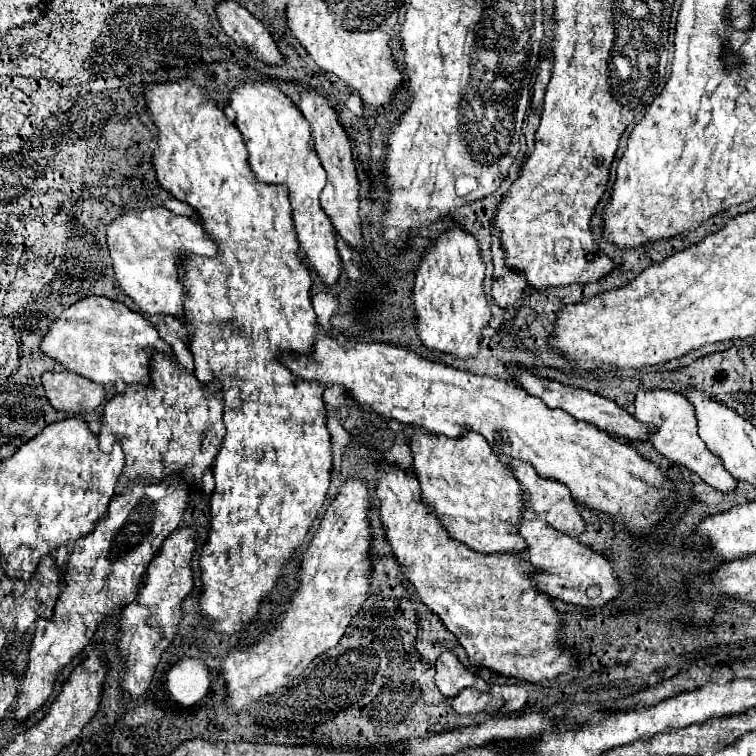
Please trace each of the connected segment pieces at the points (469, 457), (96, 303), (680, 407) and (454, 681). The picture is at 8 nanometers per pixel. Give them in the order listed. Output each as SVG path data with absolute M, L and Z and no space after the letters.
M416 430L408 436L408 442L414 458L414 474L420 482L422 502L430 508L430 512L434 512L434 516L438 516L454 540L478 552L522 552L526 548L526 542L518 536L522 522L520 510L524 506L522 488L514 474L508 470L508 464L492 452L484 436L476 432L464 432L462 440L450 440L448 436Z
M88 296L66 308L44 336L40 348L66 370L72 370L102 386L116 382L148 386L152 382L152 356L156 352L168 356L174 354L172 346L160 338L158 330L142 314L132 312L122 302L104 296Z
M640 388L636 392L636 400L634 400L634 418L640 420L642 424L656 426L656 432L652 432L650 442L662 456L666 456L674 464L680 464L680 466L692 470L704 482L708 482L710 486L714 486L722 492L736 488L736 480L722 466L720 458L714 456L708 450L708 446L700 440L700 436L696 432L696 418L694 418L692 404L688 400L684 400L684 396L678 396L676 392L664 390L664 388L652 388L652 390Z
M442 652L436 660L436 686L448 698L454 698L462 688L468 686L474 686L484 692L490 688L478 674L468 670L452 652Z

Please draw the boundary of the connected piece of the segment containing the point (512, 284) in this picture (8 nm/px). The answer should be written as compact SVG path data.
M492 226L492 260L494 260L494 284L492 296L500 308L512 306L526 288L526 276L520 270L506 266L504 248L500 240L500 230Z

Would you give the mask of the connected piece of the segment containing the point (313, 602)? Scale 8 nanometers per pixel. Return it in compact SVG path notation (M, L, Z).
M350 478L336 496L336 500L328 506L324 512L324 518L308 546L302 558L302 576L300 576L300 588L296 596L290 600L290 608L284 614L284 618L276 620L270 624L268 632L264 632L262 640L258 640L250 648L242 648L242 654L230 652L228 658L222 664L222 674L226 678L226 688L228 688L228 710L230 712L240 712L246 710L252 700L258 700L260 696L276 692L280 686L284 686L288 680L294 676L302 674L302 670L322 652L334 648L346 626L352 622L356 612L360 610L362 602L368 598L368 584L370 584L370 560L368 560L368 550L370 550L370 528L368 528L368 508L370 508L370 496L366 490L364 480L360 478Z

